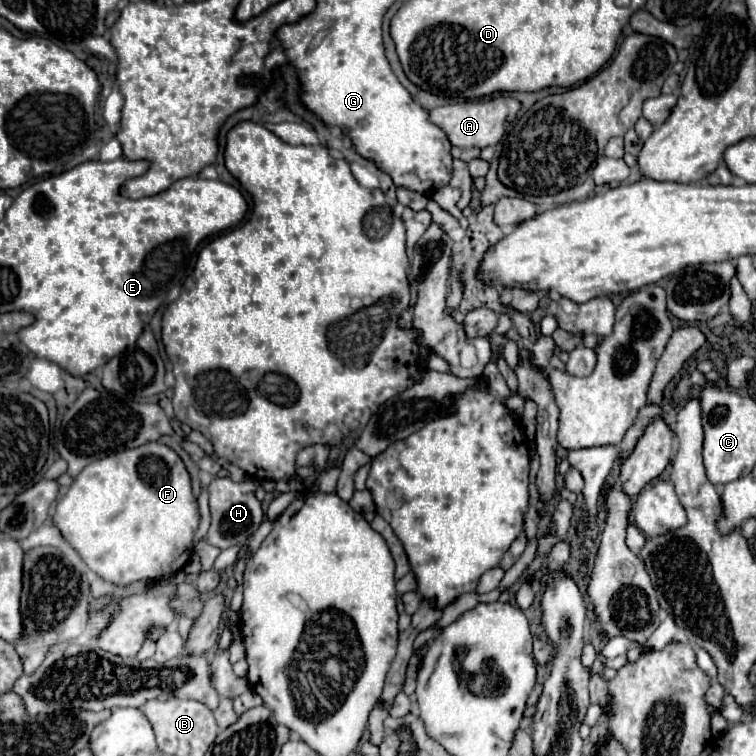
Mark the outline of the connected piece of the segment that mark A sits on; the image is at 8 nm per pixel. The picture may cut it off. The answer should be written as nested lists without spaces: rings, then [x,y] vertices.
[[[498,95],[492,99],[478,99],[478,101],[464,101],[464,103],[436,107],[430,111],[430,121],[448,135],[448,139],[454,147],[484,149],[488,145],[496,145],[504,137],[506,127],[508,127],[508,123],[514,121],[518,109],[520,109],[520,103],[516,99]]]

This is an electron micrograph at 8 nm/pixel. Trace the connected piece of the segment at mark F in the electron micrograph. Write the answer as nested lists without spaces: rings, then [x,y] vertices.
[[[154,441],[154,443],[146,443],[142,447],[136,447],[136,449],[126,449],[126,451],[120,451],[120,453],[114,453],[114,455],[108,455],[104,459],[98,459],[94,463],[90,463],[76,479],[74,483],[70,485],[70,489],[66,491],[66,495],[60,497],[58,505],[56,505],[56,511],[52,515],[52,521],[54,525],[58,527],[58,531],[62,533],[62,537],[78,551],[78,555],[84,559],[84,563],[96,573],[100,575],[104,581],[112,583],[112,585],[118,585],[118,587],[128,587],[128,585],[134,585],[138,581],[160,581],[162,577],[168,577],[172,573],[178,573],[180,569],[186,567],[186,563],[190,561],[192,553],[194,553],[194,535],[196,535],[196,529],[198,529],[198,501],[192,493],[192,487],[190,487],[190,475],[182,463],[182,459],[166,445]]]

